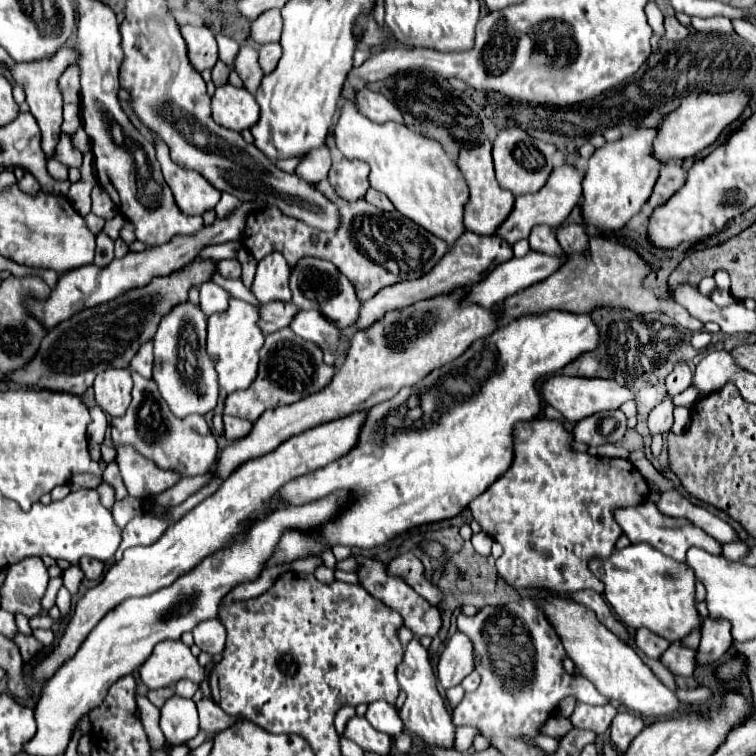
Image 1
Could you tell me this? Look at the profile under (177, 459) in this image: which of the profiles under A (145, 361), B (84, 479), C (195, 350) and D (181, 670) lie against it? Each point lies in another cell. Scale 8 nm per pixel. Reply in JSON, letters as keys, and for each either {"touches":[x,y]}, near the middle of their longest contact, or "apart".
{"A":{"touches":[141,375]},"B":"apart","C":{"touches":[165,401]},"D":"apart"}

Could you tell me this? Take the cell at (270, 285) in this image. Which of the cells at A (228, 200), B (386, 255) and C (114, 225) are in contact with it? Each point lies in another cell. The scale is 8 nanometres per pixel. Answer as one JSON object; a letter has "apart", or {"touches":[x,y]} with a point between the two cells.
{"A":"apart","B":{"touches":[281,254]},"C":"apart"}

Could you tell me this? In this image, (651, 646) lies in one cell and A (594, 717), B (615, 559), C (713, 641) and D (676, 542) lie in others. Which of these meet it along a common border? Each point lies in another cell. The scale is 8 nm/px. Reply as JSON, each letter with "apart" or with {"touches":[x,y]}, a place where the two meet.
{"A":"apart","B":{"touches":[655,633]},"C":"apart","D":"apart"}

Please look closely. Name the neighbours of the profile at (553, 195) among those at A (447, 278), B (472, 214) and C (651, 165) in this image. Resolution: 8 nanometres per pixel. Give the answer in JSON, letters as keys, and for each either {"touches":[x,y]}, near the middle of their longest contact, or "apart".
{"A":{"touches":[504,239]},"B":{"touches":[508,215]},"C":{"touches":[581,186]}}

